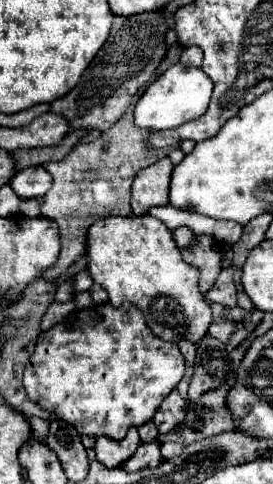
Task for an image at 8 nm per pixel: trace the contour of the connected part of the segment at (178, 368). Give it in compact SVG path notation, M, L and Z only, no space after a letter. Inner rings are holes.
M105 303L101 307L93 305L89 309L73 311L55 327L43 331L25 369L23 385L31 401L39 403L53 415L71 421L81 435L123 439L131 425L139 427L155 415L161 401L177 387L183 373L185 361L177 343L155 337L135 305L123 303L121 307L113 307Z

